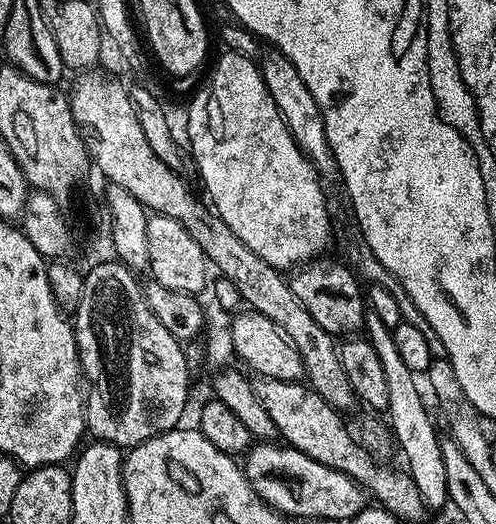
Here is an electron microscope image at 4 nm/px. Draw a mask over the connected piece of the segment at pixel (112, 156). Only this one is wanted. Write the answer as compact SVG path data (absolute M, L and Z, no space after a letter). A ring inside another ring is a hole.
M97 72L80 74L73 91L69 93L73 118L80 128L92 131L86 138L86 150L94 166L97 165L110 184L130 191L146 210L175 218L187 228L188 234L204 251L206 260L219 269L218 274L231 279L239 288L242 302L248 308L266 315L284 331L285 336L304 359L305 377L310 388L332 409L346 411L345 409L351 408L352 405L356 406L357 396L343 369L340 350L334 336L323 330L323 327L311 318L310 313L289 288L288 280L282 272L271 267L246 247L216 212L197 201L185 185L186 180L155 155L146 135L143 134L137 109L129 97L128 88L123 87L119 80Z

